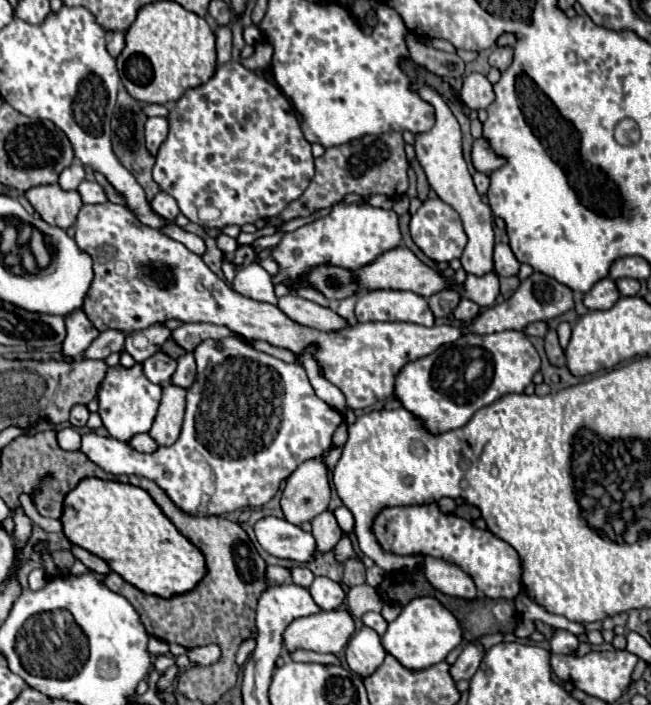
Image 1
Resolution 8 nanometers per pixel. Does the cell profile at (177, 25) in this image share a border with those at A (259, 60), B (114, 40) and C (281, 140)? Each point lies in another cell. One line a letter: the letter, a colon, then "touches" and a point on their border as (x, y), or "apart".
A: apart
B: touches (123, 46)
C: touches (196, 86)

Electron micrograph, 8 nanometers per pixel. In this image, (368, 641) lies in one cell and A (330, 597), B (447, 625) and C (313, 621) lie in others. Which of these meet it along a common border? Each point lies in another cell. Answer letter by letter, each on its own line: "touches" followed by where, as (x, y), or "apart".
A: apart
B: touches (382, 645)
C: touches (349, 640)

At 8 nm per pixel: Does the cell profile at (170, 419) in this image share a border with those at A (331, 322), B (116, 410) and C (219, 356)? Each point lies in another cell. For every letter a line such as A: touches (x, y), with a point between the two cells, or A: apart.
A: apart
B: touches (157, 408)
C: touches (181, 423)

